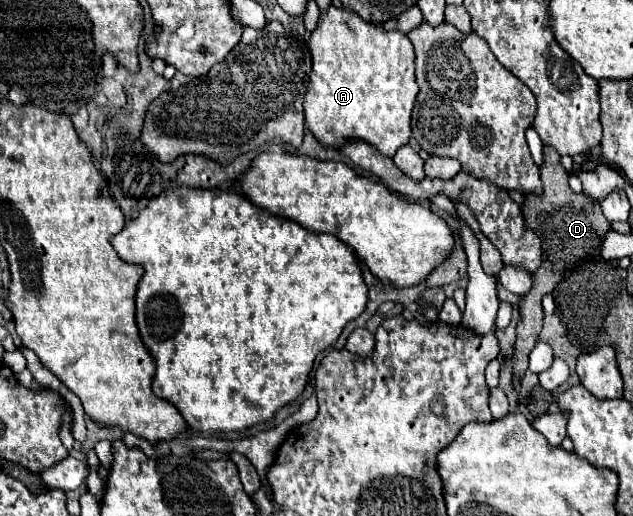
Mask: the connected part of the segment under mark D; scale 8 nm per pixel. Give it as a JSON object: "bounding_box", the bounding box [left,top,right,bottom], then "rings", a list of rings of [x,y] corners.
{"bounding_box":[511,145,611,375],"rings":[[[545,145],[545,163],[541,167],[543,195],[525,197],[525,209],[523,209],[527,229],[531,229],[543,243],[543,263],[535,273],[531,273],[533,287],[529,293],[521,297],[521,303],[519,303],[521,317],[517,323],[517,343],[515,343],[515,353],[511,359],[511,369],[515,375],[523,375],[527,371],[527,357],[539,339],[539,331],[543,325],[541,299],[555,289],[555,285],[561,281],[569,265],[573,265],[575,261],[583,257],[599,255],[601,239],[611,229],[611,223],[603,217],[599,205],[591,203],[585,195],[573,193],[567,179],[569,175],[565,167],[561,165],[561,155],[549,145]]]}

